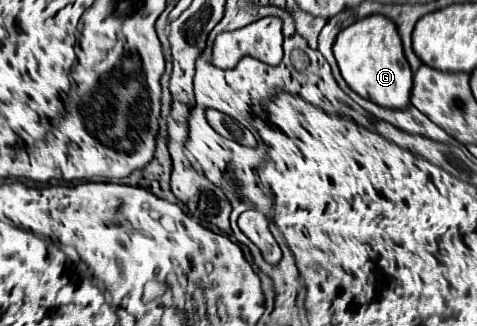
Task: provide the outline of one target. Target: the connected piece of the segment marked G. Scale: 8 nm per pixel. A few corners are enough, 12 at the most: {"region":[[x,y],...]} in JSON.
{"region":[[368,16],[334,56],[346,84],[384,108],[410,104],[396,26]]}

